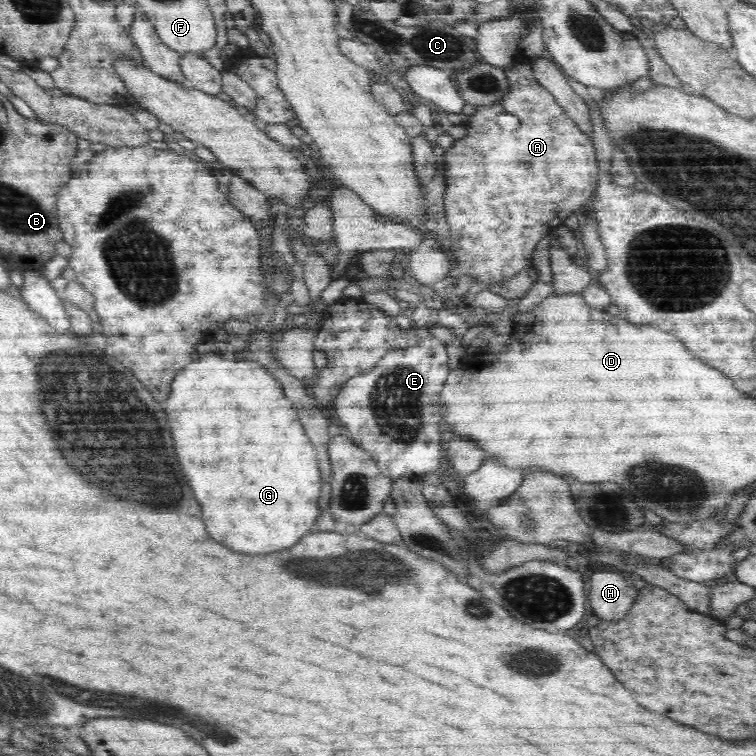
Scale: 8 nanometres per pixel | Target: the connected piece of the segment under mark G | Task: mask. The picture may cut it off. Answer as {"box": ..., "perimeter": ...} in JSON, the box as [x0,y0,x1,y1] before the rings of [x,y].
{"box":[166,354,320,554],"perimeter":[[[206,354],[202,360],[188,364],[182,372],[176,374],[174,384],[172,384],[172,392],[170,392],[170,400],[166,400],[166,418],[168,418],[168,428],[172,432],[172,440],[176,440],[174,450],[176,450],[180,468],[182,468],[186,480],[188,480],[188,484],[192,486],[198,504],[202,506],[202,516],[204,516],[206,528],[212,534],[212,538],[216,538],[216,542],[228,546],[230,550],[240,550],[242,554],[268,554],[268,552],[276,552],[276,550],[282,550],[282,548],[290,548],[304,534],[312,532],[312,526],[316,524],[316,520],[318,520],[316,516],[320,512],[320,508],[318,508],[320,472],[318,472],[316,452],[314,452],[314,446],[310,444],[308,436],[302,430],[296,408],[284,396],[280,383],[276,381],[274,376],[268,374],[263,366],[256,364],[256,362],[248,362],[248,360],[232,362],[232,360],[226,360],[226,358],[216,356],[216,354]]]}

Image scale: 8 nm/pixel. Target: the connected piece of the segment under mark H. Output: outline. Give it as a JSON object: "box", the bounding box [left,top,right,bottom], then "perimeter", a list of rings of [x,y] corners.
{"box":[588,570,638,618],"perimeter":[[[594,570],[588,598],[598,618],[622,618],[636,600],[638,590],[618,570]]]}

